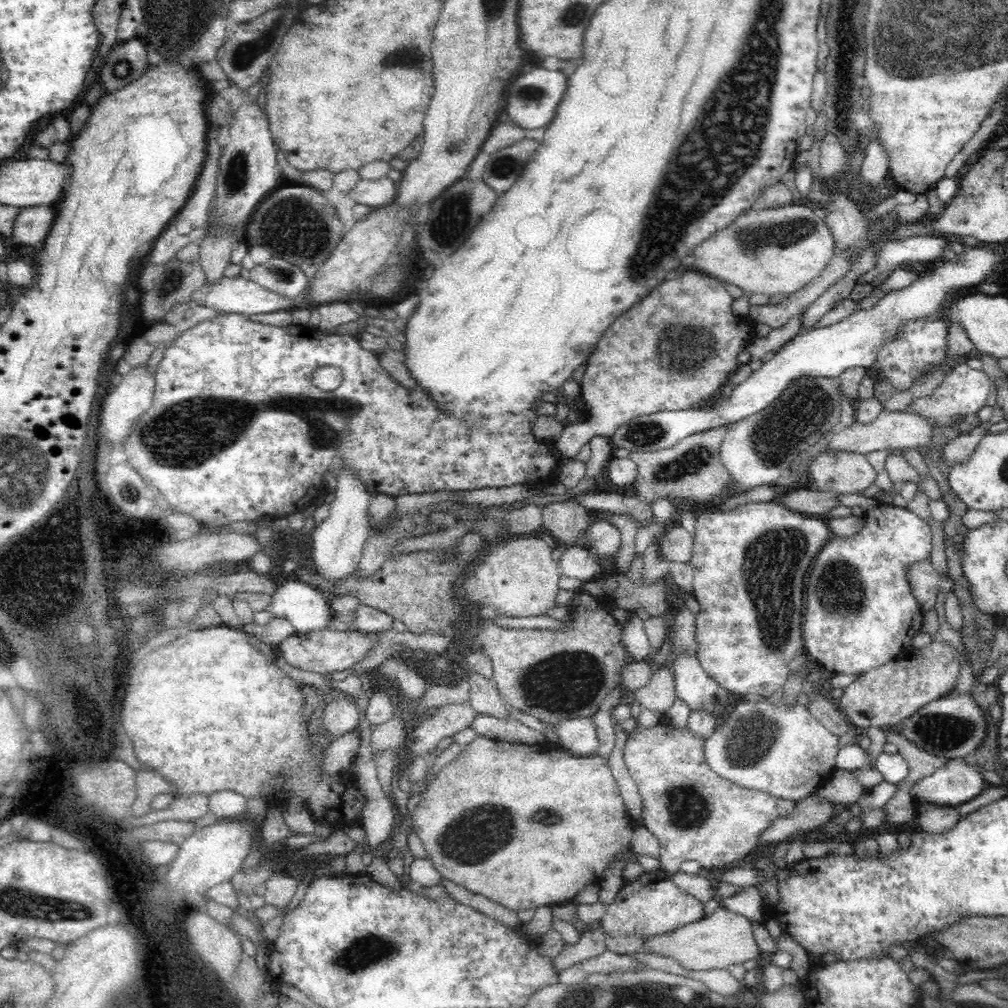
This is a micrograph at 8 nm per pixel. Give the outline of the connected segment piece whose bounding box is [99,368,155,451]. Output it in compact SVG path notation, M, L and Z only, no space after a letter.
M134 368L128 376L124 375L120 386L115 387L116 390L110 392L110 396L106 396L102 402L99 436L118 451L119 445L131 434L134 420L138 420L138 416L142 416L150 408L152 396L154 396L155 380L144 372L144 368Z

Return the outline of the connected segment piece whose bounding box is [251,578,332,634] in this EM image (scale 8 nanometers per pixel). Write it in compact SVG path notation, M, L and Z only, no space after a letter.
M287 578L281 583L278 582L275 585L275 589L271 591L270 599L272 599L272 602L264 610L253 612L251 622L264 626L273 617L288 619L297 634L308 634L308 632L316 632L316 630L328 628L328 624L332 620L328 597L305 582L290 578Z

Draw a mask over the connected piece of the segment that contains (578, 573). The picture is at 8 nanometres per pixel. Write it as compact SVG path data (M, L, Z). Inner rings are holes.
M572 546L560 551L557 557L559 576L587 581L600 576L602 568L598 557L588 547Z

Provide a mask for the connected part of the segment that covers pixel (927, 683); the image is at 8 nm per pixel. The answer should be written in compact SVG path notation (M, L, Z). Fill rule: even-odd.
M939 639L924 648L911 648L894 660L856 677L845 687L842 697L836 700L837 707L841 715L856 728L877 726L886 730L898 726L922 706L953 690L960 676L960 664L960 653Z

